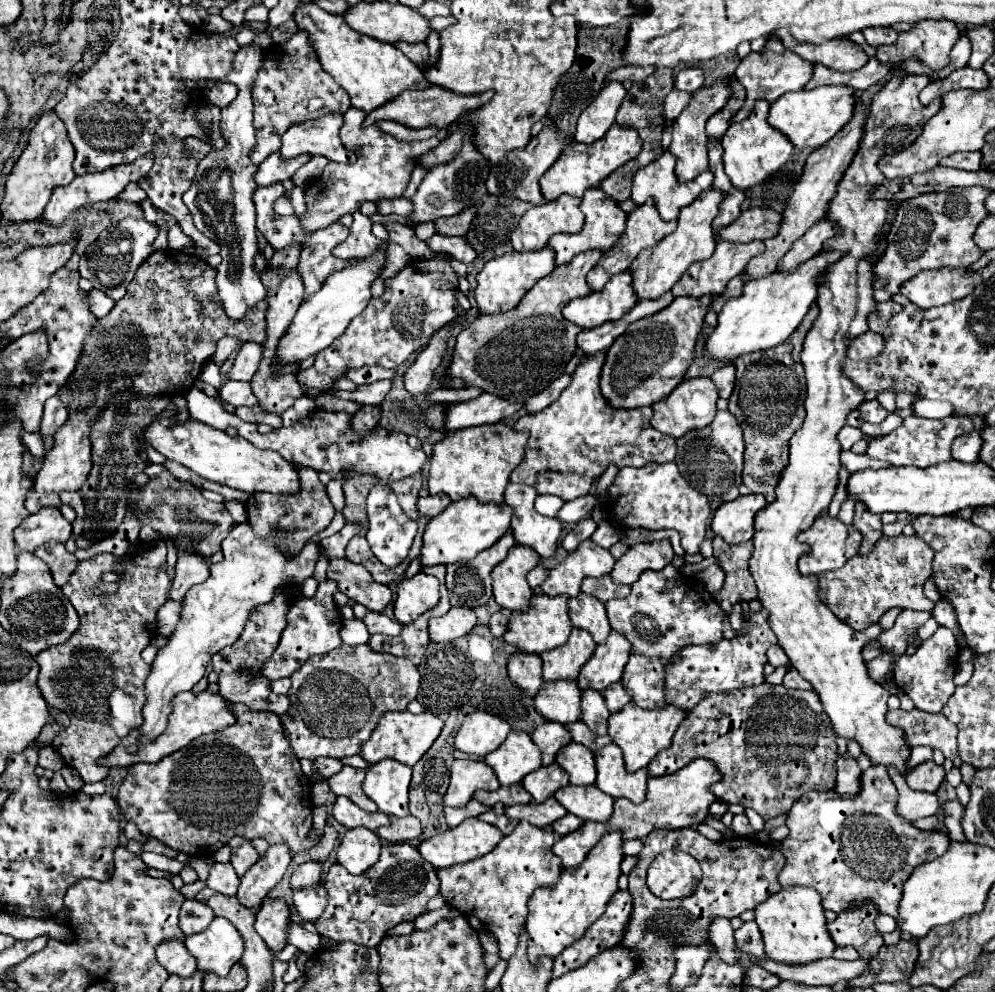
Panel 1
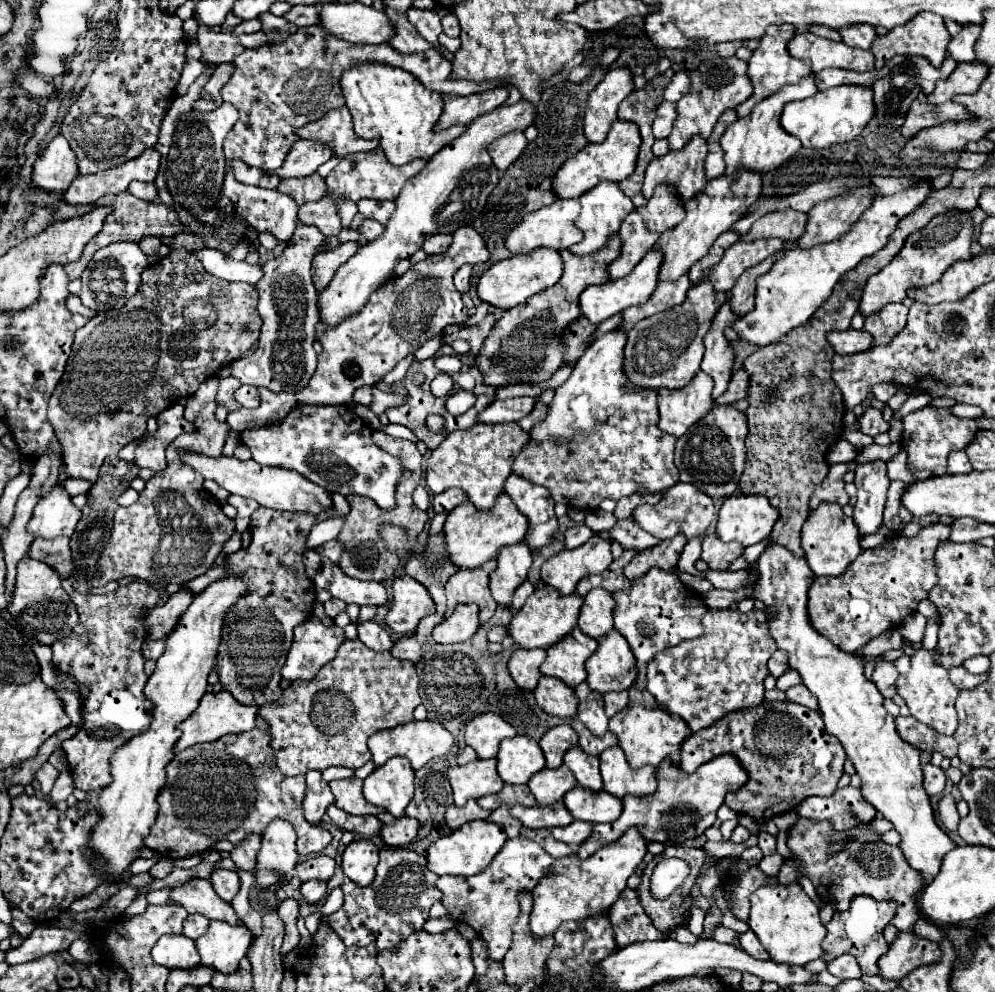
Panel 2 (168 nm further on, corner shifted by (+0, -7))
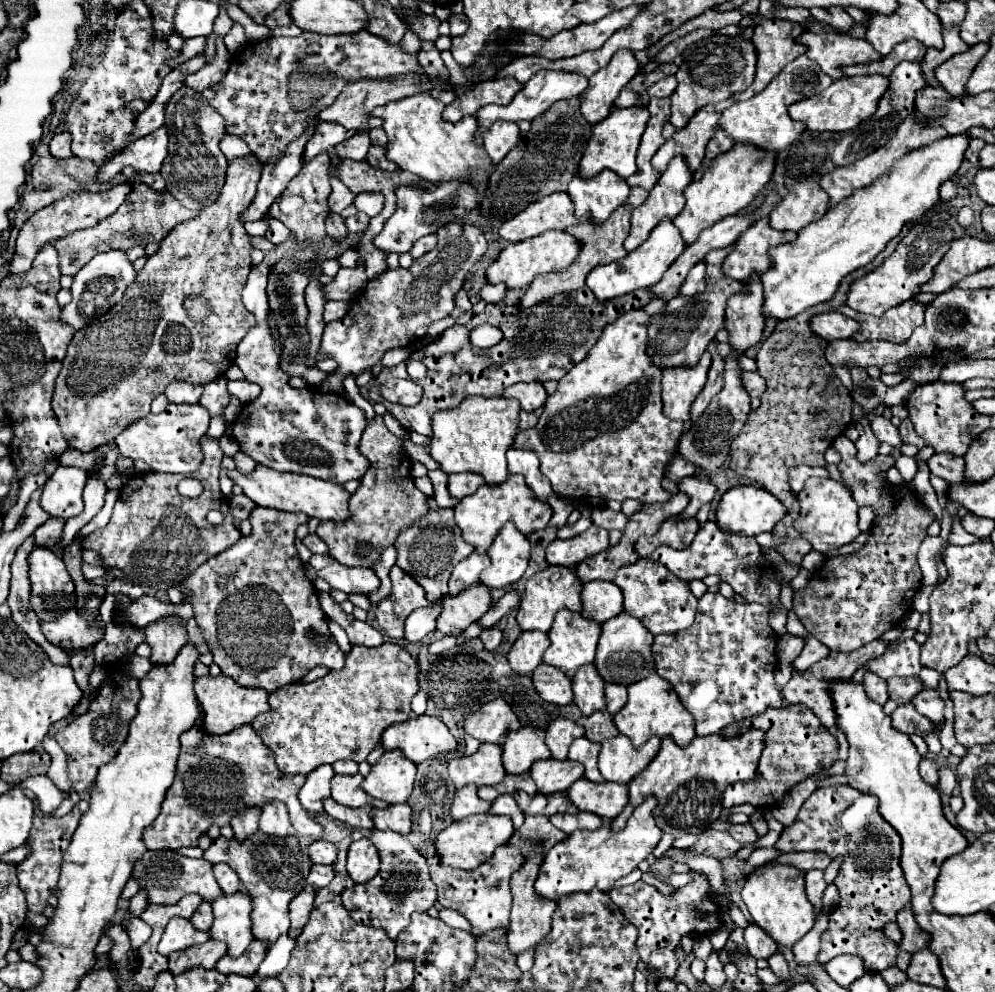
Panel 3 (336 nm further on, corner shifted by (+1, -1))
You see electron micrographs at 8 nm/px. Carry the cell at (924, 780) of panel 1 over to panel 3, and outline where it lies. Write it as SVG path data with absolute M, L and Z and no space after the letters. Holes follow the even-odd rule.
M922 759L920 761L920 775L922 775L922 779L926 783L936 785L936 781L938 781L938 765L932 759Z

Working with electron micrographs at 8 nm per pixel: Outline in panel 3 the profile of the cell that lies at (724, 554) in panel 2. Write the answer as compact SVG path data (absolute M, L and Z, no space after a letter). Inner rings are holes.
M708 521L694 537L692 545L688 549L670 549L668 545L658 545L658 549L650 555L652 561L658 561L662 565L666 565L666 569L670 569L678 579L682 581L692 581L692 579L704 579L706 575L720 575L724 583L732 585L732 589L742 595L746 601L750 603L760 603L766 605L768 613L770 613L770 627L778 633L784 635L786 633L786 609L780 605L780 583L776 581L776 573L774 573L774 565L770 561L766 561L762 547L758 545L758 541L754 537L744 537L744 535L736 535L736 533L726 533L722 529L718 529L716 521Z

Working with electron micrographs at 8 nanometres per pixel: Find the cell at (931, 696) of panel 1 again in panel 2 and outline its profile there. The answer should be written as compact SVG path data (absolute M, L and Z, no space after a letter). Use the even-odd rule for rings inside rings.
M917 649L915 655L911 657L911 673L899 675L897 681L897 693L905 699L911 715L919 719L921 723L929 725L931 729L943 733L943 735L953 735L957 729L957 713L955 713L955 699L959 689L951 683L949 671L939 663L939 651L929 651L929 649Z

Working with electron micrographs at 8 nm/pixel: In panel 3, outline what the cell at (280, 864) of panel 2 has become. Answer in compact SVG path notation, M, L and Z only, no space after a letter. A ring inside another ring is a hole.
M270 801L270 805L264 805L260 815L260 829L270 835L290 835L292 825L288 819L286 805L278 801Z

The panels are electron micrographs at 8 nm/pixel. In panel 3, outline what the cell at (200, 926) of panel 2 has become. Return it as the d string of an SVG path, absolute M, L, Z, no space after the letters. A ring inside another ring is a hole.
M202 901L190 921L194 923L194 927L198 927L198 929L202 929L202 931L210 931L210 925L212 925L212 921L214 921L212 905L210 905L208 901Z

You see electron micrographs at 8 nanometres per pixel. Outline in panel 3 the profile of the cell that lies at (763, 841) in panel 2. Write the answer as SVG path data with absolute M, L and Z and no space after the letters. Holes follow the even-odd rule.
M848 785L820 787L804 801L794 825L784 829L776 847L782 853L822 851L832 859L842 857L838 877L834 879L834 885L838 887L838 893L840 893L840 901L838 901L838 907L828 915L828 929L822 933L820 951L816 957L818 963L824 965L826 961L848 953L848 955L862 957L866 971L882 971L896 965L898 945L894 945L894 941L890 941L884 935L884 925L890 921L896 921L896 913L910 901L910 889L902 877L902 867L900 867L902 843L900 843L898 831L878 813L878 799L866 793L858 793Z

